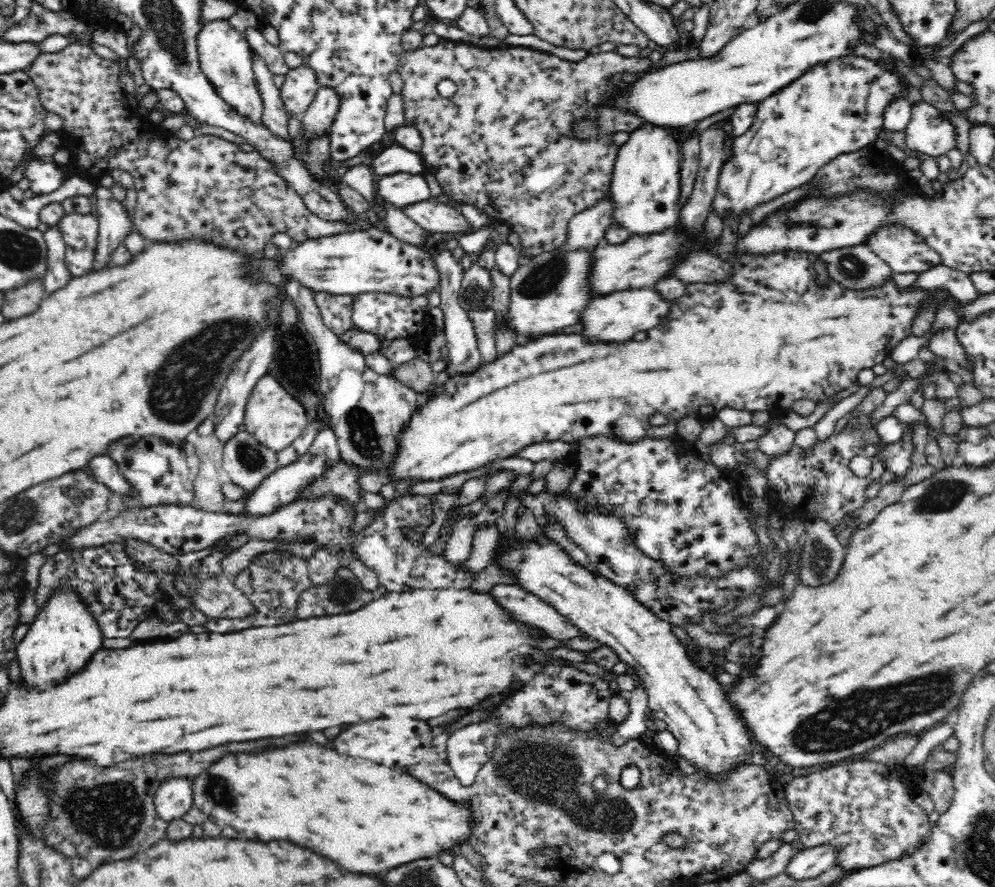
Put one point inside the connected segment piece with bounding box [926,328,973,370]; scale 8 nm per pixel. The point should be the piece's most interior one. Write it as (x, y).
(945, 344)

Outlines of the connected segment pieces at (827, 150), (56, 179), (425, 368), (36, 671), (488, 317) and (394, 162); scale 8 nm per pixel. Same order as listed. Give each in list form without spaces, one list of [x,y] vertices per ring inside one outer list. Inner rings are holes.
[[[855,54],[842,56],[836,62],[810,68],[804,78],[790,82],[788,86],[757,103],[754,124],[731,142],[731,157],[722,165],[711,208],[720,218],[726,212],[740,217],[754,210],[758,204],[770,202],[793,188],[806,184],[820,168],[840,154],[851,153],[873,144],[884,130],[886,105],[897,98],[904,98],[906,89],[910,87],[894,67],[892,58],[895,56],[884,56],[882,60],[872,62],[869,58]]]
[[[34,159],[25,168],[30,190],[36,195],[46,195],[58,190],[64,182],[64,169],[53,159]]]
[[[419,357],[399,365],[390,375],[418,393],[430,390],[434,382],[434,372],[430,363],[422,361]]]
[[[60,586],[52,595],[51,600],[39,609],[35,619],[29,623],[25,637],[16,645],[20,679],[29,688],[50,690],[52,684],[66,682],[90,662],[104,639],[96,619],[73,588]]]
[[[493,309],[470,310],[468,317],[472,320],[476,334],[478,349],[484,362],[494,362],[496,351],[496,320]]]
[[[396,141],[384,147],[382,152],[373,158],[371,167],[379,177],[399,172],[422,174],[425,171],[421,155],[404,148]]]

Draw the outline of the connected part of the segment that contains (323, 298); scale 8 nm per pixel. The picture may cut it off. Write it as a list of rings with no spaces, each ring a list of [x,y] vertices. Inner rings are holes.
[[[315,293],[315,303],[321,312],[324,325],[340,337],[353,326],[351,319],[354,295],[333,295],[330,293]]]

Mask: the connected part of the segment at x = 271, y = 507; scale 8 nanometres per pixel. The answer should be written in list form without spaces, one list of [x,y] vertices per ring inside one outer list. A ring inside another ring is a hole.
[[[326,426],[314,438],[312,446],[308,449],[304,457],[300,457],[296,463],[279,468],[276,472],[269,474],[262,483],[260,483],[246,499],[244,516],[266,516],[284,508],[286,504],[296,500],[298,493],[311,482],[314,482],[324,471],[330,468],[330,464],[338,462],[341,459],[339,444],[334,431]]]

